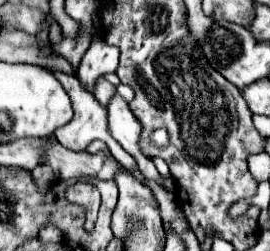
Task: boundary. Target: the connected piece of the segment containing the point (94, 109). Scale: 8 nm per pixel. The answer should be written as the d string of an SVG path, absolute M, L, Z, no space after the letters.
M53 71L53 75L61 81L63 89L69 93L71 105L73 105L73 113L75 113L73 119L71 119L65 127L59 127L59 129L55 131L55 139L57 139L65 149L71 149L71 151L85 151L87 145L89 145L91 141L101 139L101 141L105 141L105 143L109 145L111 153L117 157L119 163L123 163L127 169L137 169L137 161L135 161L131 155L127 155L127 153L121 149L121 145L111 137L109 127L107 127L107 111L97 103L97 99L93 97L93 93L85 91L85 89L79 85L79 81L75 79L75 77L71 77L71 75L63 73L63 71Z

